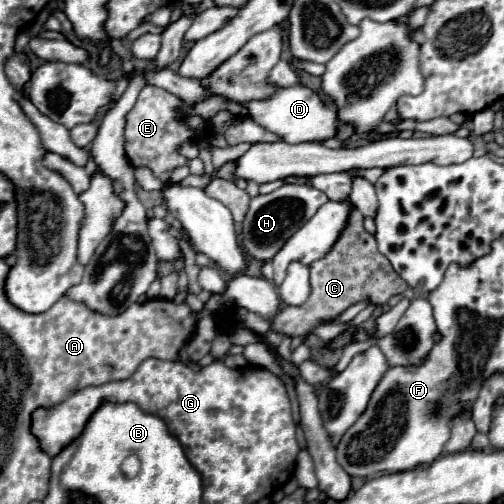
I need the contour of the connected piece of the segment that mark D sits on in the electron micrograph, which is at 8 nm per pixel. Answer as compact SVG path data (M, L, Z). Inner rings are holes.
M300 84L290 86L290 88L280 88L270 98L248 102L246 108L250 112L250 118L256 124L266 128L268 132L274 132L274 134L282 136L290 144L298 144L298 142L322 142L322 140L334 136L334 130L338 126L334 104L326 102L324 98L320 98L320 94L316 94L310 88L300 86Z

